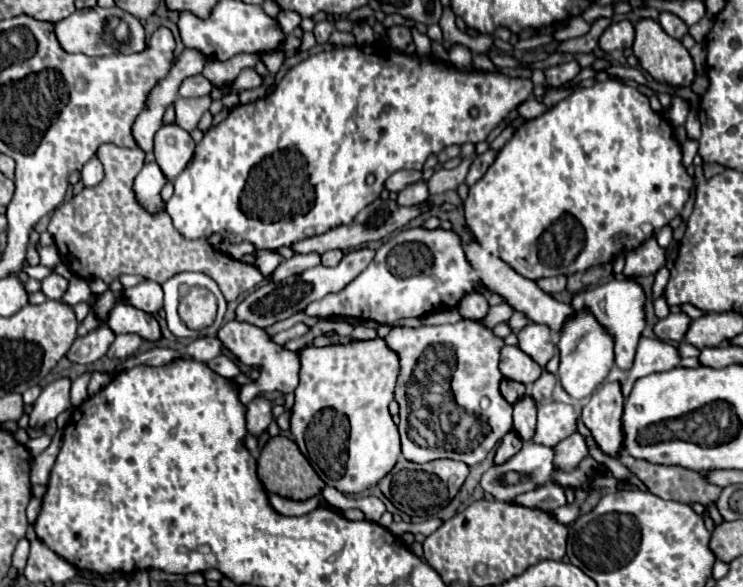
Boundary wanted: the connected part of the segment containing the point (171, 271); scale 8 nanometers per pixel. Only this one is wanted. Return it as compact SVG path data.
M102 144L96 152L104 164L104 180L94 188L84 188L70 202L54 210L48 224L62 262L84 278L100 278L112 284L120 274L142 274L148 280L164 282L182 270L198 270L210 276L222 290L228 302L240 294L256 288L264 276L254 264L246 264L216 250L206 238L186 240L174 226L166 210L150 214L136 198L134 178L144 166L144 152L140 148L122 148L116 144Z

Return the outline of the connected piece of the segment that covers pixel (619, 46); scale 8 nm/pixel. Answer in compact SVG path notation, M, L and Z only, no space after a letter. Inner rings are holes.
M620 20L610 24L600 36L600 48L604 52L624 50L634 44L634 24L630 20Z

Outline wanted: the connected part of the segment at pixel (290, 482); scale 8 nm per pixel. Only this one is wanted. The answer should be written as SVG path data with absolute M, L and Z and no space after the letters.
M284 436L270 438L268 444L262 448L262 454L258 458L258 478L266 492L278 494L288 500L298 500L298 502L318 496L324 488L324 482L308 464L308 460L302 456L302 452L296 448L296 444Z

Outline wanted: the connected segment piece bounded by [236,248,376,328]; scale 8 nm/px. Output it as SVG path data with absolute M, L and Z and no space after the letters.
M360 248L360 250L352 250L348 254L344 254L344 258L340 260L338 266L334 268L328 268L328 266L314 266L314 268L308 268L304 270L302 274L296 274L296 276L290 276L286 280L282 280L280 284L274 284L274 282L266 282L264 286L256 288L248 298L244 298L240 302L240 306L236 308L236 320L242 320L242 322L248 322L248 324L254 324L258 328L266 328L278 320L284 320L300 310L304 310L310 302L330 294L330 292L338 292L342 290L346 284L350 284L374 258L374 250L370 248Z

